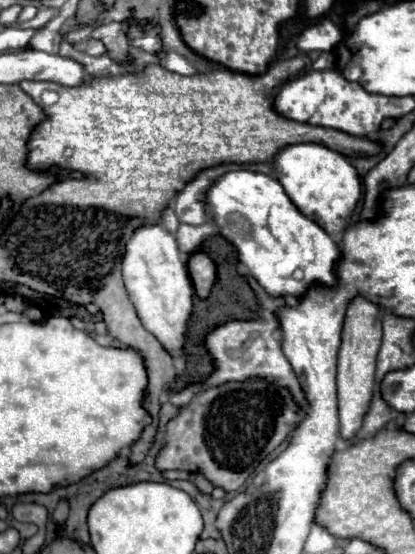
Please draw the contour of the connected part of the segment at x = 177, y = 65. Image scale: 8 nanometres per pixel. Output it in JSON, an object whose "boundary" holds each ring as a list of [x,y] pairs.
{"boundary":[[[164,51],[164,53],[160,55],[160,61],[162,61],[162,65],[164,65],[168,71],[172,71],[172,73],[180,73],[180,75],[196,75],[196,73],[198,73],[194,65],[190,65],[184,57],[180,57],[180,55],[172,53],[172,51]]]}

